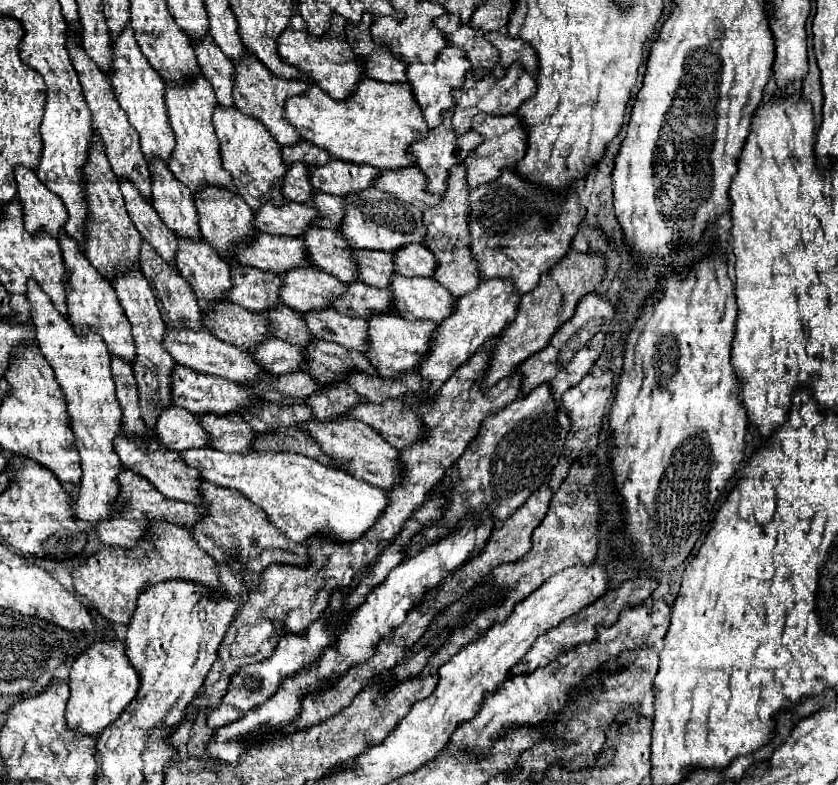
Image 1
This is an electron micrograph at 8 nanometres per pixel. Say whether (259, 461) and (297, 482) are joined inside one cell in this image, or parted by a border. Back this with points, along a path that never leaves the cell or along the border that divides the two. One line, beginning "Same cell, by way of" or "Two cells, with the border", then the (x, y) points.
Same cell, by way of (283, 476), (289, 483)

